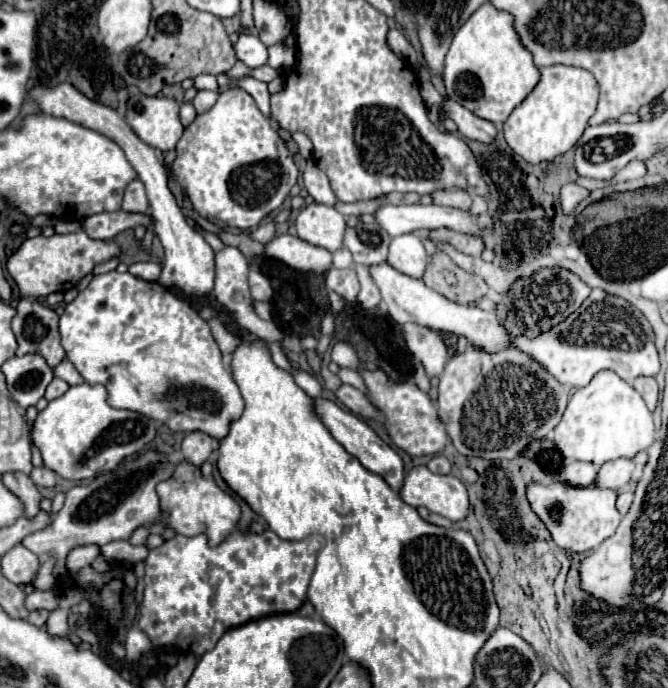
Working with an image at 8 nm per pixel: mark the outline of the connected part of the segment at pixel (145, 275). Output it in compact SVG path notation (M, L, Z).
M138 262L138 264L132 264L130 266L130 272L142 280L148 280L148 282L156 282L160 278L160 264L154 264L154 262Z

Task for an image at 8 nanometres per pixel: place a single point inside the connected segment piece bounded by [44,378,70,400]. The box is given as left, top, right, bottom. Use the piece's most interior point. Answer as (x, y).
(56, 388)

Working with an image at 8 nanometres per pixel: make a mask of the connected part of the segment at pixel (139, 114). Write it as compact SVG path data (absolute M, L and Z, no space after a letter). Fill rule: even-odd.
M132 94L126 102L124 120L134 134L158 150L174 150L184 126L178 118L180 104L172 98Z

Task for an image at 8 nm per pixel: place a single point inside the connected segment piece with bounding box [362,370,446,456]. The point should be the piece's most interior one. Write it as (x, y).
(411, 420)

